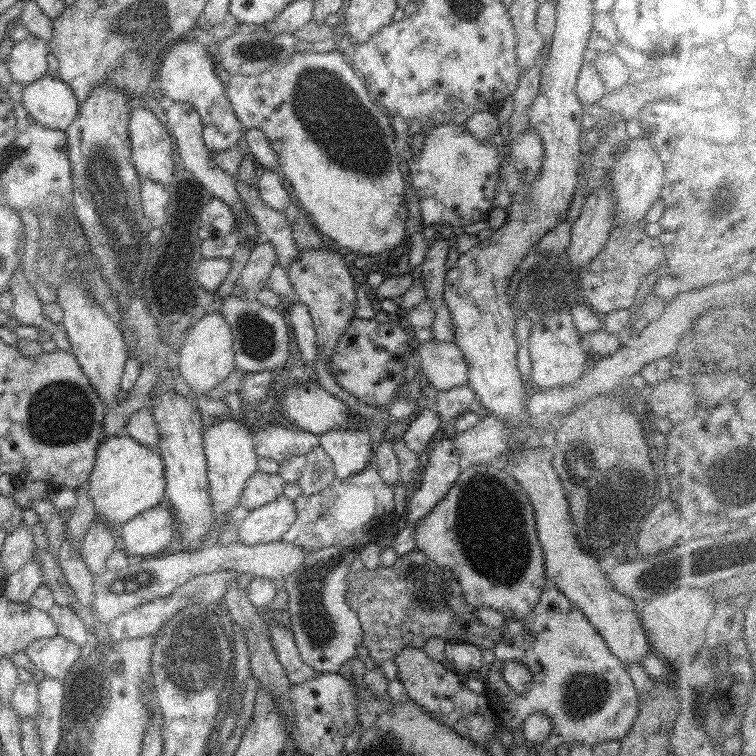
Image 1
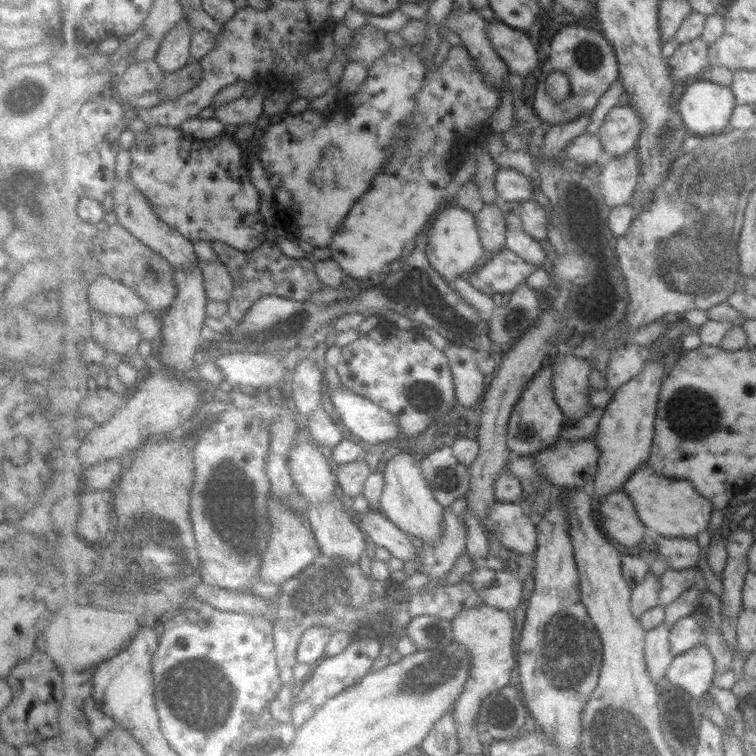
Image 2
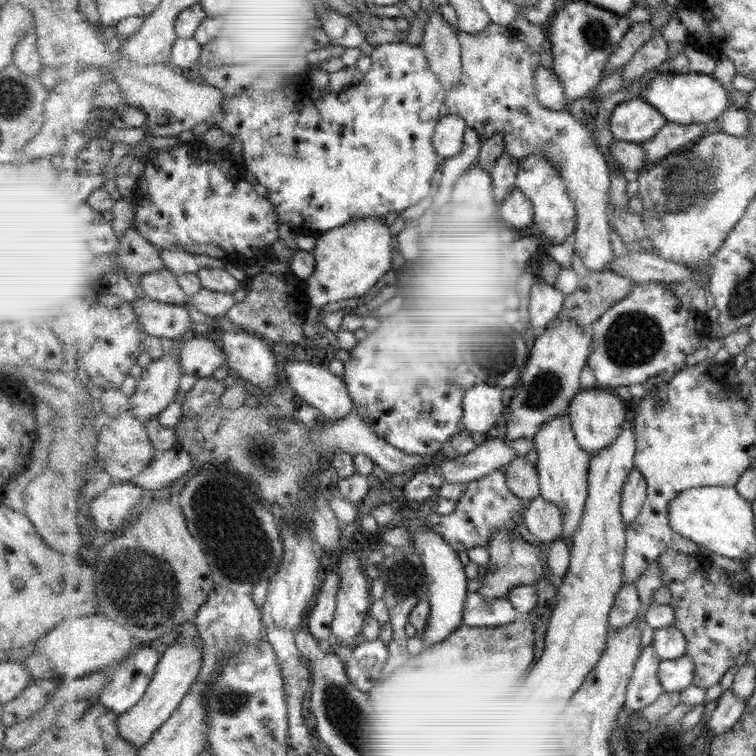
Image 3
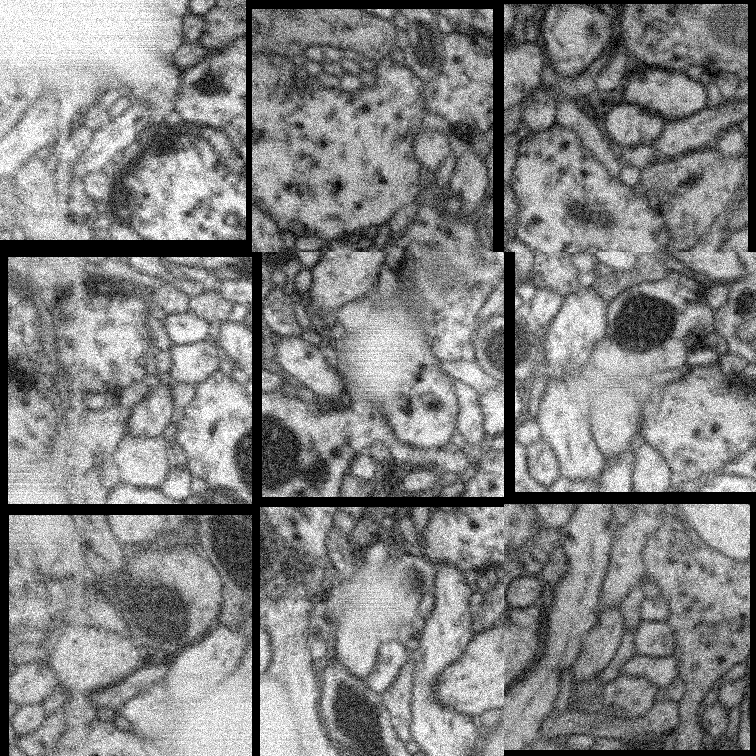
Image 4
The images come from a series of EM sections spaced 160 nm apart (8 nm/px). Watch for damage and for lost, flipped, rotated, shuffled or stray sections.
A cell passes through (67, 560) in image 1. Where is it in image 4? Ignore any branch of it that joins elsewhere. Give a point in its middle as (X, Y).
(636, 696)

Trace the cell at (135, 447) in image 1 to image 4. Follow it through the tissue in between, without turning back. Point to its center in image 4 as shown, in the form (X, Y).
(724, 515)

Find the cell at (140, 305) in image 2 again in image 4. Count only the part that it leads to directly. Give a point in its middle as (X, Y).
(188, 328)

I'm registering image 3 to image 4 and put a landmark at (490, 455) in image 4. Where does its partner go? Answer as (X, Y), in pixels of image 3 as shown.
(481, 463)

